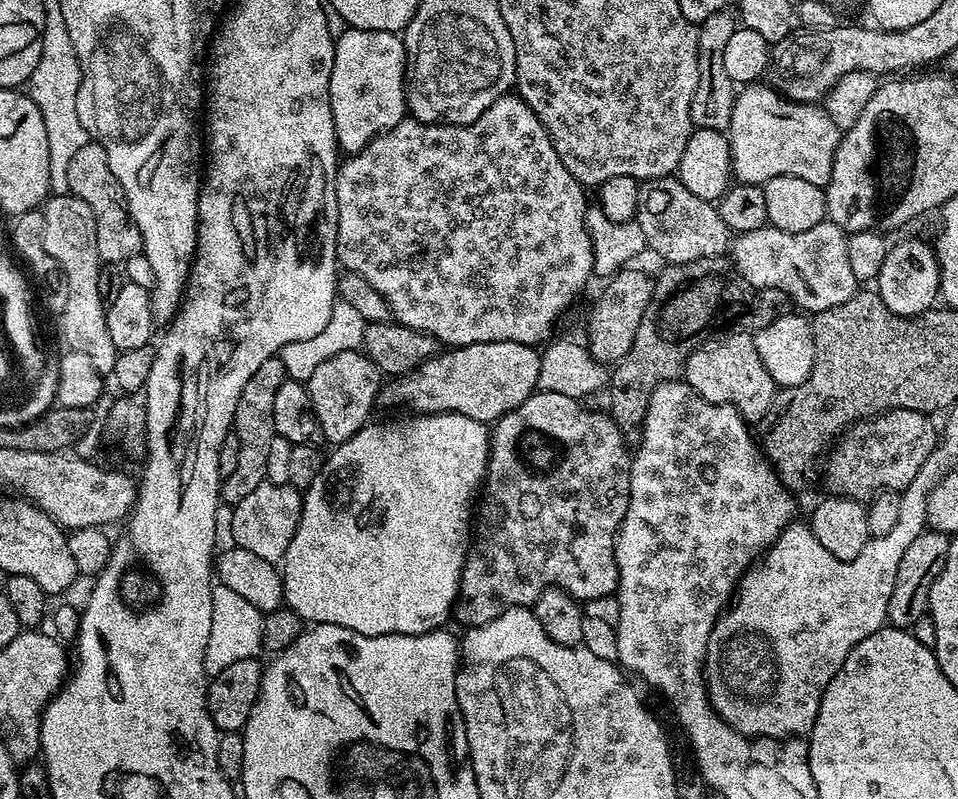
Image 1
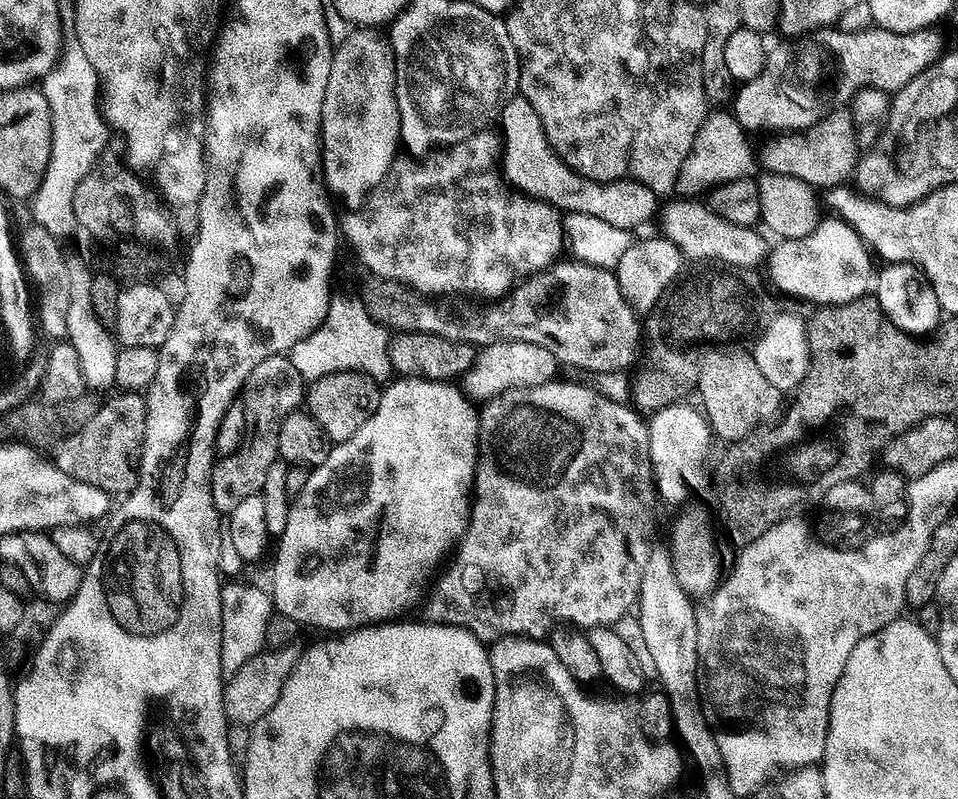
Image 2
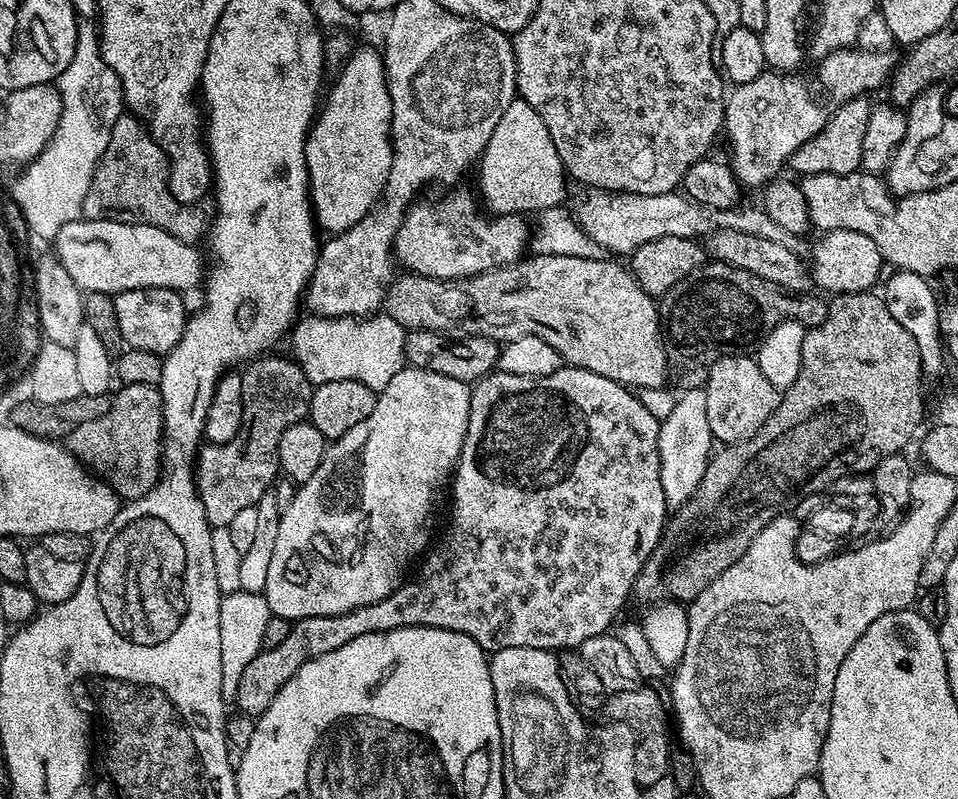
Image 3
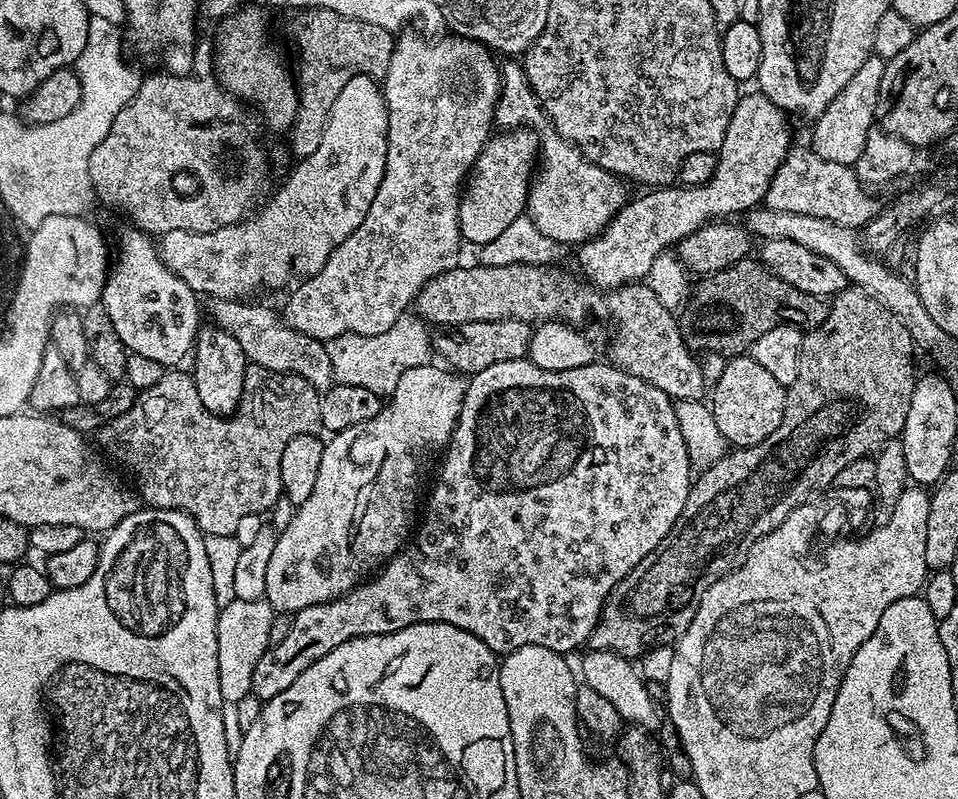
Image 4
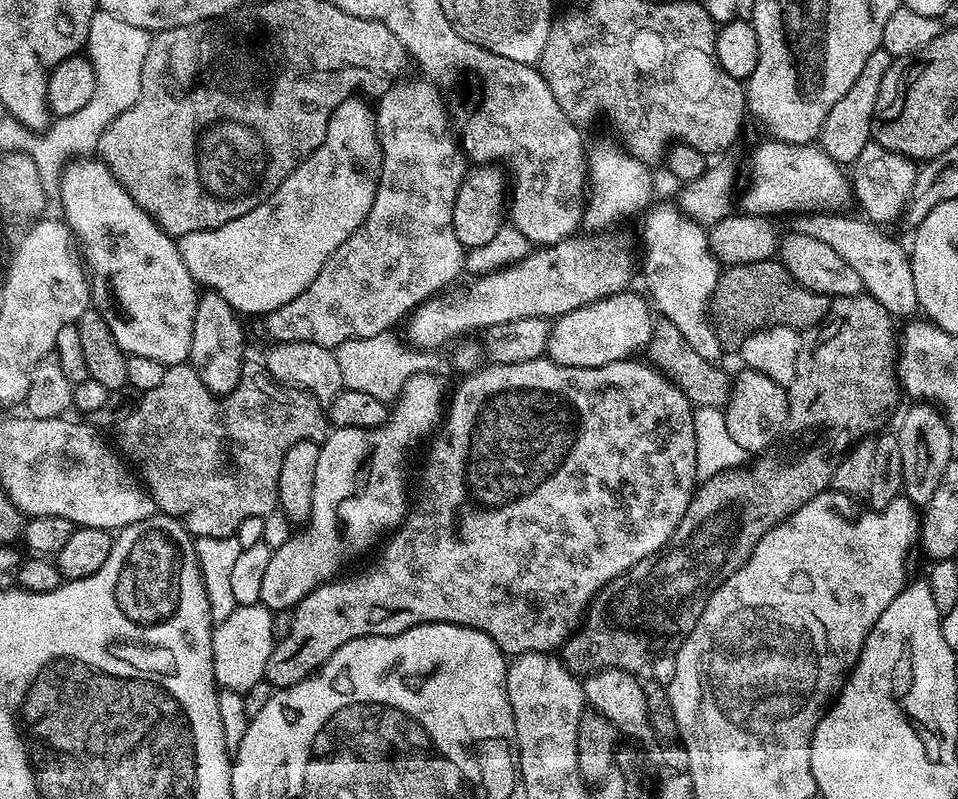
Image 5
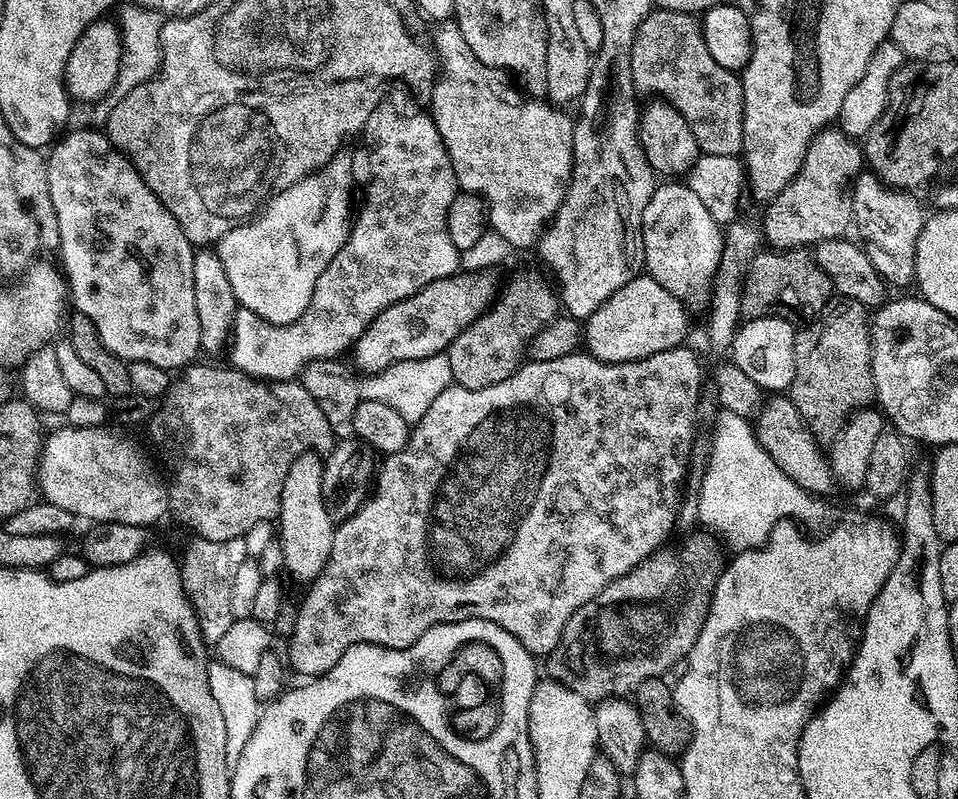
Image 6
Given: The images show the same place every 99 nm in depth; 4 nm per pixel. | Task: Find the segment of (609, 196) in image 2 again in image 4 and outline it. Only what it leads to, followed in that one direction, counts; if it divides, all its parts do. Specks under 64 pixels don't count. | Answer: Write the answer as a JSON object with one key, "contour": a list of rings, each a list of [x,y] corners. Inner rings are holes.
{"contour":[[[529,128],[509,129],[489,137],[461,189],[459,230],[465,243],[479,246],[498,238],[510,222],[525,213],[528,190],[538,164],[540,137]]]}

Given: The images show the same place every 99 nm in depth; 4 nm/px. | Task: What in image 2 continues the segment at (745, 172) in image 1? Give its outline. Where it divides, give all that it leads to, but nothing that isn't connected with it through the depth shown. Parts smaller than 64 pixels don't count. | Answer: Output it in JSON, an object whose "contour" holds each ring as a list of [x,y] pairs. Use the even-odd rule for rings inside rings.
{"contour":[[[848,110],[829,112],[820,117],[817,124],[802,132],[785,132],[773,135],[764,144],[764,149],[758,152],[758,164],[764,172],[789,175],[801,179],[815,190],[839,188],[844,180],[853,175],[856,169],[858,151],[858,133],[856,125],[852,123],[852,113]]]}

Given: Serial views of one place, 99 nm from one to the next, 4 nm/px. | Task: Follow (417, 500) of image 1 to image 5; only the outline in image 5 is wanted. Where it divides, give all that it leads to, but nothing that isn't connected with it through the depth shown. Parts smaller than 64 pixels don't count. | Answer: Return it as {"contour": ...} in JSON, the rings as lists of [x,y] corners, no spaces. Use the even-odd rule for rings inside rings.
{"contour":[[[434,374],[410,378],[410,382],[406,382],[406,386],[395,401],[388,422],[380,428],[333,427],[329,431],[328,437],[320,444],[318,466],[314,466],[314,498],[312,517],[306,522],[308,530],[293,534],[286,542],[286,546],[273,551],[270,563],[266,565],[266,574],[262,577],[260,603],[265,608],[273,610],[295,608],[298,601],[306,598],[306,594],[310,594],[310,590],[335,577],[341,571],[339,568],[351,556],[358,555],[380,535],[383,537],[389,530],[403,523],[410,506],[409,495],[407,497],[404,494],[404,459],[407,458],[408,451],[424,435],[427,437],[433,431],[441,419],[442,409],[446,404],[446,392],[444,396],[444,388],[437,378],[438,376]]]}

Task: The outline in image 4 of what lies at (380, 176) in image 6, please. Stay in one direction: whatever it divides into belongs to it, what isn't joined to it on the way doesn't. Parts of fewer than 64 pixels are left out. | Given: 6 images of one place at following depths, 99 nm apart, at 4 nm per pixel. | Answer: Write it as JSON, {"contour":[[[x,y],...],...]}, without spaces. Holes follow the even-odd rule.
{"contour":[[[404,30],[395,37],[396,45],[394,46],[394,54],[390,58],[390,70],[385,74],[382,81],[384,101],[388,103],[388,149],[386,150],[386,170],[382,182],[378,186],[378,194],[374,194],[374,202],[370,202],[370,211],[366,214],[362,226],[358,226],[358,230],[354,230],[354,234],[350,234],[350,238],[343,240],[333,250],[330,258],[326,258],[326,266],[322,266],[322,270],[318,270],[318,274],[301,279],[287,293],[287,295],[289,294],[288,305],[282,308],[282,317],[285,323],[289,324],[294,330],[309,335],[310,338],[327,342],[351,332],[366,334],[367,336],[383,334],[385,330],[390,330],[390,326],[394,326],[394,322],[402,319],[407,308],[409,311],[413,307],[416,295],[426,286],[426,282],[430,282],[430,278],[448,272],[461,263],[460,246],[462,247],[462,239],[459,230],[461,189],[468,177],[468,172],[479,156],[479,152],[482,151],[484,144],[490,137],[488,127],[490,129],[493,127],[496,118],[496,104],[500,100],[500,89],[502,87],[500,83],[501,65],[496,64],[497,57],[492,49],[485,44],[480,44],[477,40],[468,39],[467,36],[447,34],[448,36],[441,35],[439,38],[425,38],[419,31],[416,31],[417,33],[412,31],[416,30]]]}

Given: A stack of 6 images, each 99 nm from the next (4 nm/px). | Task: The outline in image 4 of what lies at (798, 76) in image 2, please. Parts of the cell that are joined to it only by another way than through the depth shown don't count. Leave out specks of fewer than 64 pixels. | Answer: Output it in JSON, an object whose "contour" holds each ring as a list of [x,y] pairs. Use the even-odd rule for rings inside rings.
{"contour":[[[760,91],[741,95],[738,106],[734,108],[734,118],[726,128],[726,138],[722,138],[722,146],[716,157],[716,170],[704,184],[690,184],[687,186],[665,186],[645,191],[645,196],[629,199],[624,208],[618,212],[609,224],[594,239],[585,240],[579,245],[576,260],[580,263],[579,271],[583,279],[589,284],[596,285],[601,290],[619,288],[623,284],[635,284],[647,277],[651,264],[662,254],[667,253],[672,246],[679,245],[694,230],[704,224],[719,218],[732,218],[738,212],[747,214],[750,209],[763,205],[766,190],[770,190],[770,182],[782,166],[786,154],[793,143],[792,132],[788,129],[789,117],[770,98],[766,98]]]}

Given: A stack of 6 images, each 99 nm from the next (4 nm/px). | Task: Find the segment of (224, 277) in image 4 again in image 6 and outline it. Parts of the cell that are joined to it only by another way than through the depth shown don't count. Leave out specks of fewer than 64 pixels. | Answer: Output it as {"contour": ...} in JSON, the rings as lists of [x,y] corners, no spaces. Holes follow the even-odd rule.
{"contour":[[[341,150],[317,172],[276,193],[259,215],[230,230],[215,245],[237,305],[271,324],[294,322],[310,306],[322,270],[348,241],[353,219],[352,156]]]}

